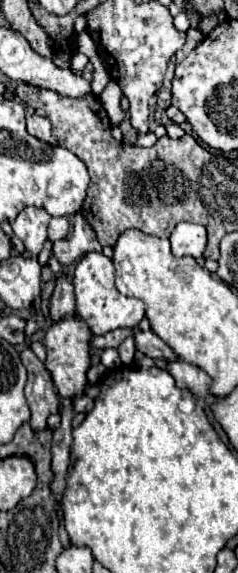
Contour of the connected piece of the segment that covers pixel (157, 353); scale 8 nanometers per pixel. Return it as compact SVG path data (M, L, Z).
M136 332L134 340L136 340L136 348L142 354L146 354L146 356L150 356L154 360L166 360L166 362L178 360L174 350L168 344L164 344L154 332Z

